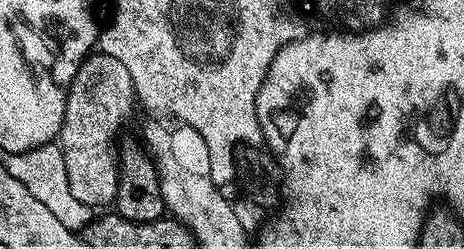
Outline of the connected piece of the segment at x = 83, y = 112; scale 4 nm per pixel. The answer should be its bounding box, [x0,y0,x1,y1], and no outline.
[57,52,137,208]

